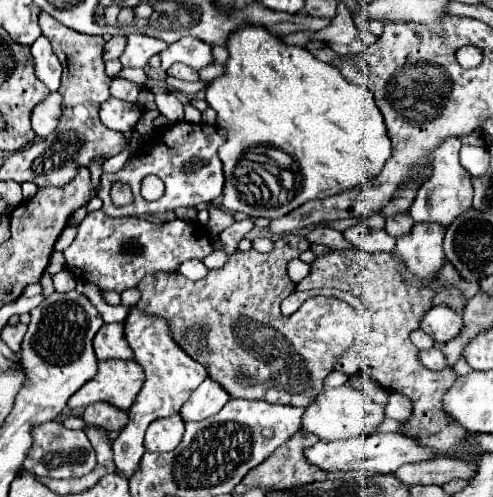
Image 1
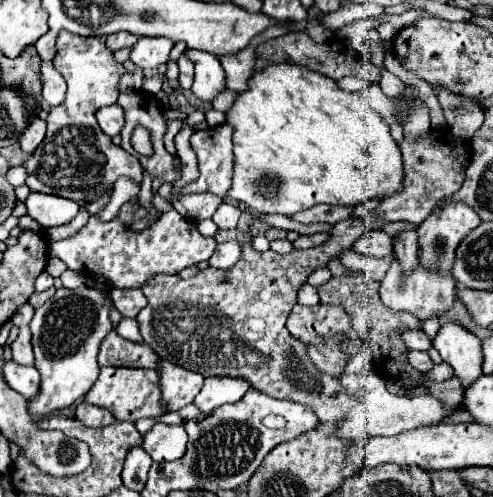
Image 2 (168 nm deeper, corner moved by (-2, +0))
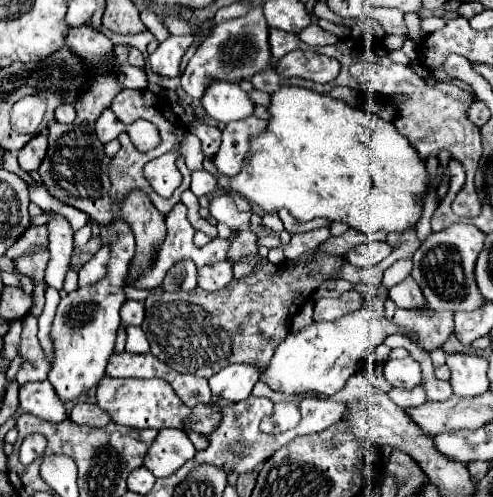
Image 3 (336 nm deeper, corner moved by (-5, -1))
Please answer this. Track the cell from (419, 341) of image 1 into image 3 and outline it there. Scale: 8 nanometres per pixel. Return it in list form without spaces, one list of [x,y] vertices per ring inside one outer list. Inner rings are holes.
[[[369,303],[363,309],[337,319],[337,321],[315,321],[311,327],[305,327],[299,333],[289,333],[287,339],[275,349],[271,365],[261,375],[273,391],[281,393],[303,393],[303,391],[319,391],[325,395],[335,395],[353,375],[353,367],[365,361],[379,343],[391,333],[403,335],[403,329],[391,321],[383,321],[383,317],[375,315]]]

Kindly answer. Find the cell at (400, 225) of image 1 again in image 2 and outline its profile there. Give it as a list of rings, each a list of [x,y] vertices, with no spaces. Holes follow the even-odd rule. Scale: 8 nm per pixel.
[[[414,230],[410,232],[400,232],[394,238],[394,252],[400,260],[402,272],[412,272],[414,266],[418,264],[418,236]]]

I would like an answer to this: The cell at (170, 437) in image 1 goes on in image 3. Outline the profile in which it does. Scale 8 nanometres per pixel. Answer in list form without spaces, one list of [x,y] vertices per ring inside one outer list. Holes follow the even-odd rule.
[[[161,429],[151,449],[145,455],[145,463],[155,477],[167,477],[175,473],[185,461],[195,457],[195,445],[181,429]]]

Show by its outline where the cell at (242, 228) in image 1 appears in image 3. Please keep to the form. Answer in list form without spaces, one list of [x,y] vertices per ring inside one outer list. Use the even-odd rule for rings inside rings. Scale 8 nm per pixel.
[[[229,259],[199,269],[199,287],[203,287],[205,291],[223,289],[231,279],[233,279],[233,265]]]

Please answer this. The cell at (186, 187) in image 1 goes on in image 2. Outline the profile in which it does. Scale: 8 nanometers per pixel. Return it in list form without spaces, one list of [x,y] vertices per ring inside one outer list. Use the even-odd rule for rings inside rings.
[[[222,124],[208,130],[196,130],[192,134],[192,148],[198,156],[200,178],[188,184],[178,196],[192,192],[212,192],[216,196],[224,196],[230,188],[234,154],[232,154],[232,124]]]

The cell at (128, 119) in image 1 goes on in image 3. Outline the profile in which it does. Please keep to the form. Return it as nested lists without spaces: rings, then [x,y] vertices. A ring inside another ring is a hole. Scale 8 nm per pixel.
[[[105,109],[101,117],[97,119],[97,137],[101,143],[109,143],[111,139],[117,139],[117,135],[125,131],[125,125],[119,123],[119,119],[113,115],[111,109]]]

